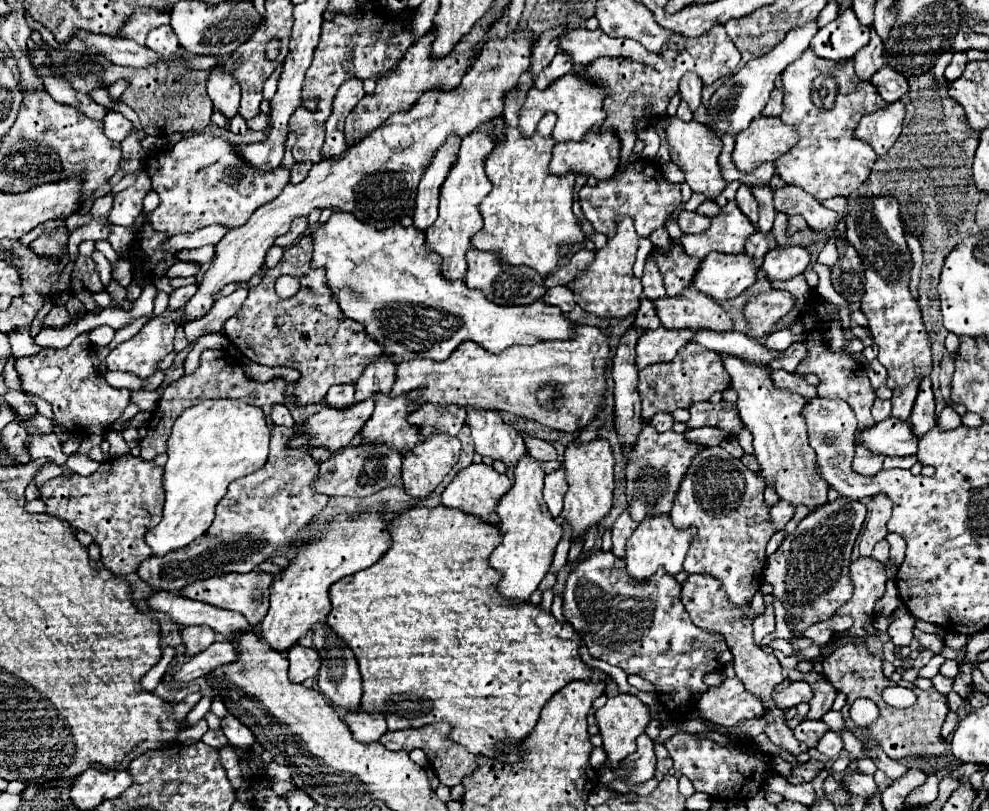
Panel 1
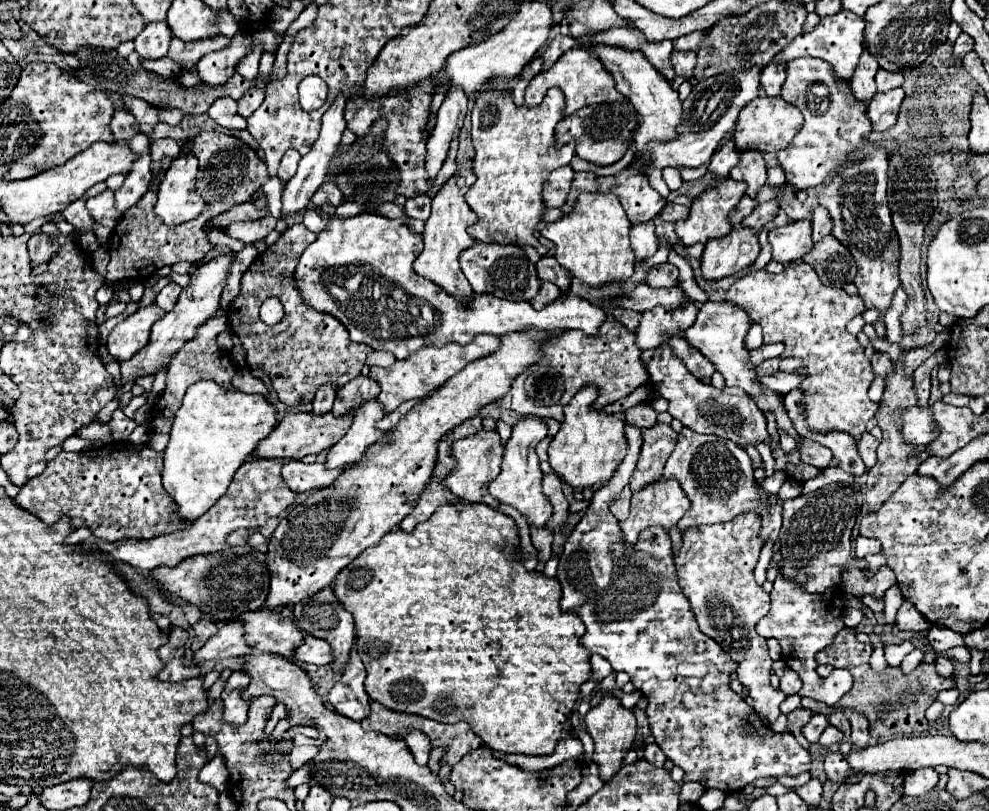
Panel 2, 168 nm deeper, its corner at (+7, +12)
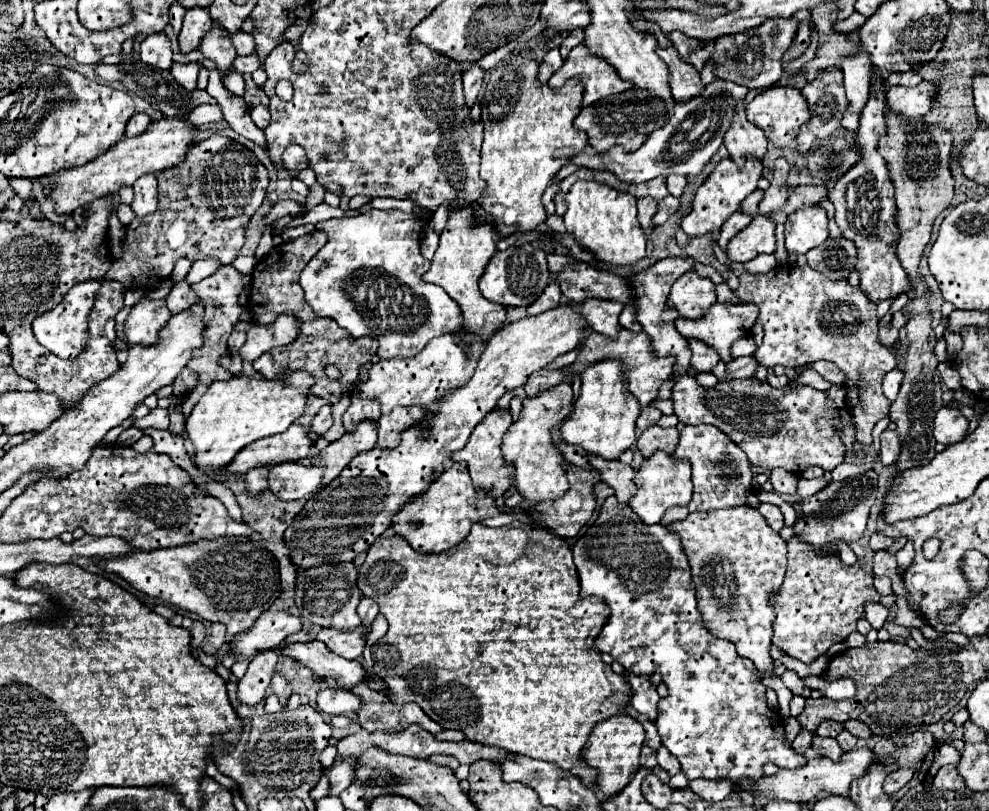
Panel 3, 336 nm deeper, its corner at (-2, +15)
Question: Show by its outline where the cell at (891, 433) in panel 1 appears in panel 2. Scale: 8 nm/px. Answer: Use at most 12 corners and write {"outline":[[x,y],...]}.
{"outline":[[931,408],[901,410],[903,442],[925,446],[937,436]]}

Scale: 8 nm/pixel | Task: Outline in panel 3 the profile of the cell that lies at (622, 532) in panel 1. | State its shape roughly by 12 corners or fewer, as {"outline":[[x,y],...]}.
{"outline":[[588,457],[618,501],[634,495],[634,469],[620,461]]}

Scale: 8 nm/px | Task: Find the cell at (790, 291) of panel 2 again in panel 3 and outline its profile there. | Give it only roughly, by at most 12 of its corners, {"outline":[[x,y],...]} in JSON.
{"outline":[[808,265],[744,271],[766,369],[832,361],[870,445],[900,363],[876,303]]}

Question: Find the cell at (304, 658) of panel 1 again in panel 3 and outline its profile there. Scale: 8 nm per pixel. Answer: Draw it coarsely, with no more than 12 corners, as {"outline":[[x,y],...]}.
{"outline":[[322,629],[318,641],[344,657],[358,659],[370,629]]}

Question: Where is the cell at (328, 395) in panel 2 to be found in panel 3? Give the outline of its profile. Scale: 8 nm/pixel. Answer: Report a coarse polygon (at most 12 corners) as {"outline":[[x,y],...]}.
{"outline":[[330,405],[312,419],[310,431],[324,435],[332,427]]}

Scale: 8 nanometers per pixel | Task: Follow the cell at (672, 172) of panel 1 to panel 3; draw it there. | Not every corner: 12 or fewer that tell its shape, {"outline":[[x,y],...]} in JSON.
{"outline":[[670,175],[666,179],[670,195],[680,197],[686,177]]}

